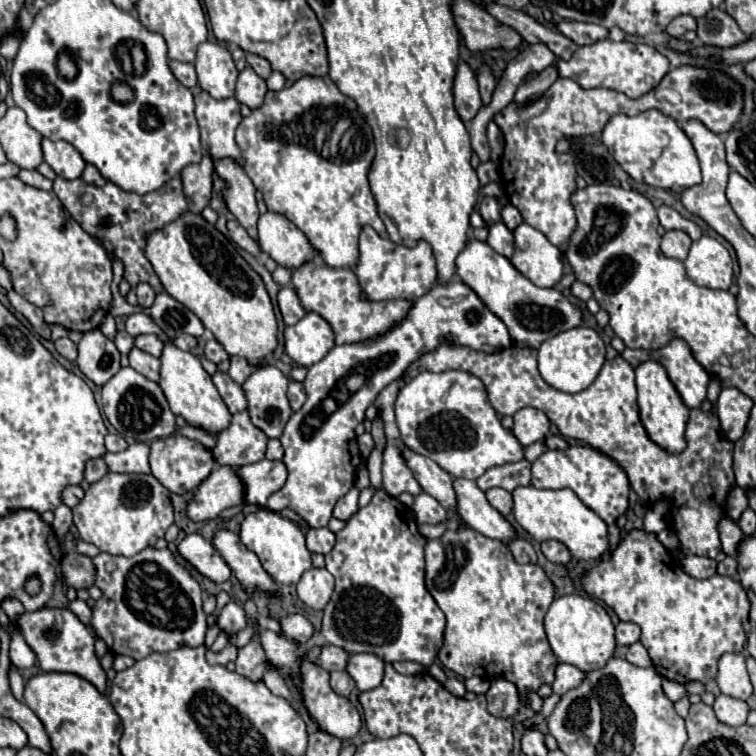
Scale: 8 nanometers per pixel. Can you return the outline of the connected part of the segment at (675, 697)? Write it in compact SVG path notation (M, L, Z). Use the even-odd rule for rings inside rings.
M664 678L664 680L662 680L662 688L664 688L666 696L668 696L672 702L678 702L678 700L686 694L686 688L684 688L682 684L672 682L672 680L668 680L668 678Z

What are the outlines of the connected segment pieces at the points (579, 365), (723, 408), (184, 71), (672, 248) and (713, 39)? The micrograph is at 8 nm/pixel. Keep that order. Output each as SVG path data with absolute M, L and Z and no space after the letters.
M576 326L544 340L544 344L538 348L538 370L544 382L550 384L552 388L560 392L580 392L588 388L598 376L606 360L604 354L606 354L606 346L602 338L592 328Z
M722 388L718 396L718 420L720 420L720 436L724 440L736 442L746 430L746 422L750 418L750 408L754 402L744 396L738 388Z
M170 60L170 70L172 74L176 76L176 80L180 84L184 84L186 88L192 88L196 86L196 70L194 70L194 64L186 64L186 62L178 62L178 60Z
M670 230L662 236L662 252L670 258L678 258L678 260L684 260L688 256L688 250L690 250L690 236L684 232L684 230Z
M716 8L710 10L706 16L698 18L698 38L704 46L730 48L742 44L744 40L750 40L752 36L744 34L734 18L730 18L724 10Z

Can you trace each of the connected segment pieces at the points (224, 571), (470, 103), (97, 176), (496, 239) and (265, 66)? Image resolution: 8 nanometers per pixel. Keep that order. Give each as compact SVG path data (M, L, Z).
M188 534L178 544L178 554L212 582L226 582L232 574L228 564L216 552L216 548L208 540L204 540L200 534Z
M460 62L454 78L454 108L464 124L468 124L472 116L476 116L476 112L482 108L476 76L464 62Z
M86 164L86 168L84 168L84 172L82 172L80 178L84 182L88 182L88 184L94 184L94 186L104 186L106 184L106 180L102 178L102 174L92 164Z
M496 222L490 226L490 234L488 234L486 244L504 258L510 258L514 252L514 236L502 222Z
M246 54L246 60L248 60L248 64L254 68L254 72L256 72L258 76L262 76L264 80L272 74L272 68L270 68L268 60L264 60L262 56L256 56L256 54Z

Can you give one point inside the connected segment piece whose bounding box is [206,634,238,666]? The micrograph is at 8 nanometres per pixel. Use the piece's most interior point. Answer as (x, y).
(229, 653)

